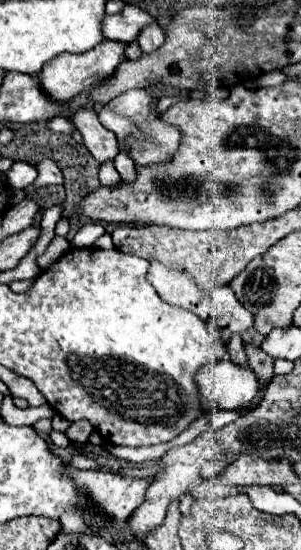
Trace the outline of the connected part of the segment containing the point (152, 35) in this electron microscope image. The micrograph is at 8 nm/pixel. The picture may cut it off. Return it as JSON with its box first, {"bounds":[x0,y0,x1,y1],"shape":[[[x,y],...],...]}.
{"bounds":[137,22,165,54],"shape":[[[155,22],[155,24],[151,24],[149,28],[145,28],[145,30],[139,34],[137,42],[139,42],[139,46],[141,46],[141,50],[143,50],[145,54],[151,54],[151,52],[155,52],[155,50],[159,50],[159,48],[163,46],[163,42],[165,42],[165,32],[163,32],[161,26]]]}

